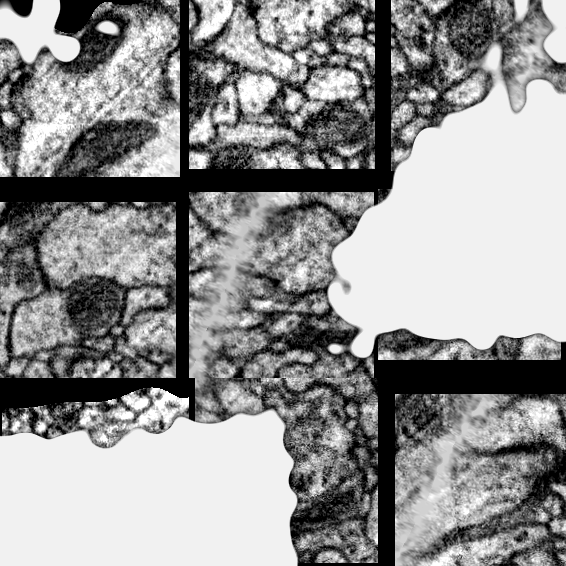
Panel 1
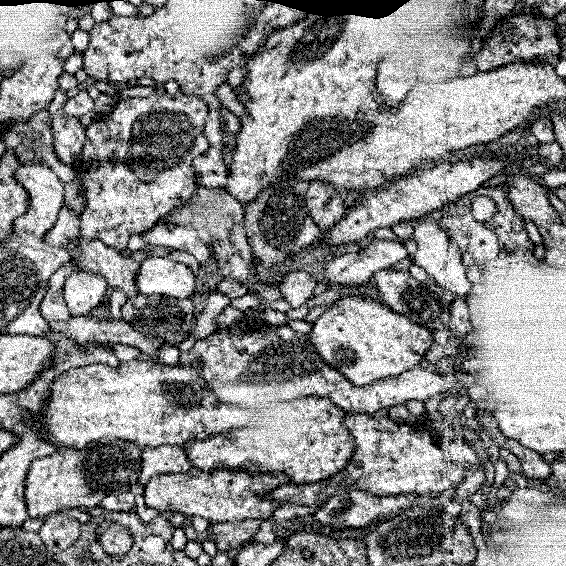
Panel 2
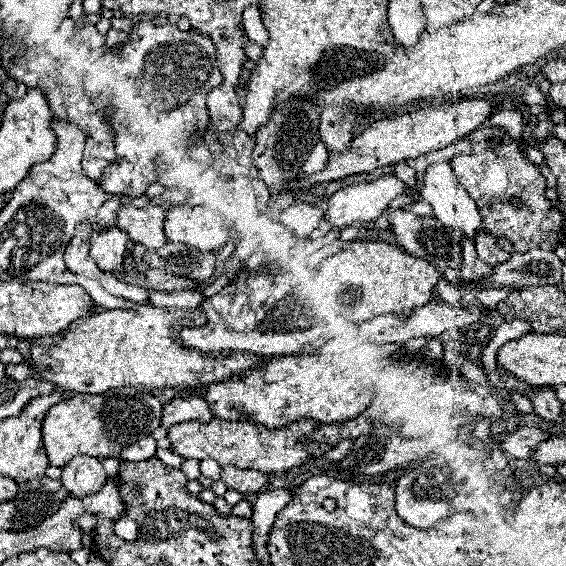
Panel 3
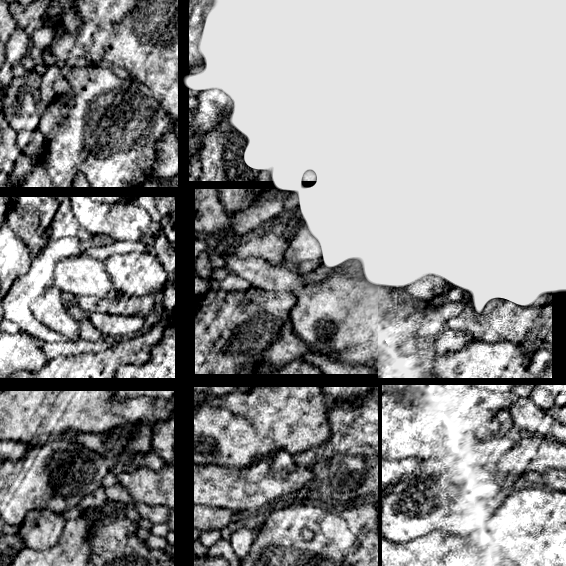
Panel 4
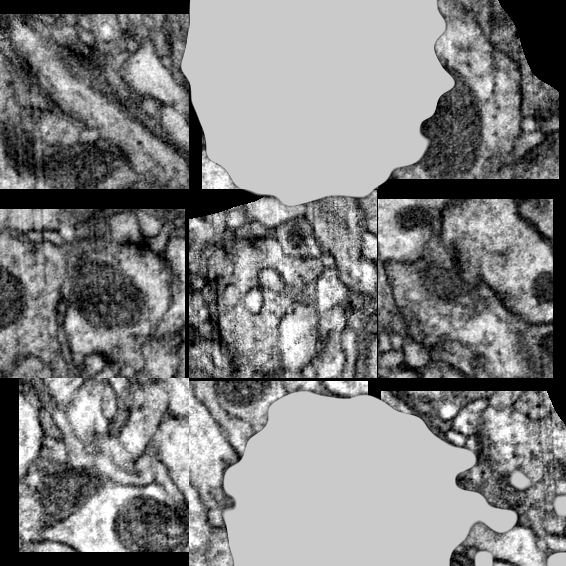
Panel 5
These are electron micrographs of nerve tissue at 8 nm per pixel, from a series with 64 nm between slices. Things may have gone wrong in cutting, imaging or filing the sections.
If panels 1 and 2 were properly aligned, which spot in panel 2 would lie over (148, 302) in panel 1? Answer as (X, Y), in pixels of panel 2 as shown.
(166, 462)

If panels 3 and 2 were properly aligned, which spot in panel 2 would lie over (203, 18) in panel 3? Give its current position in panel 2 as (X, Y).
(192, 85)

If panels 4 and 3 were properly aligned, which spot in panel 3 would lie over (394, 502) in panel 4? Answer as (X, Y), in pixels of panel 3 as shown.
(421, 480)

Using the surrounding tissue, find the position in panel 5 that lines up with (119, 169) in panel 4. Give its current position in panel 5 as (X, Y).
(151, 278)

